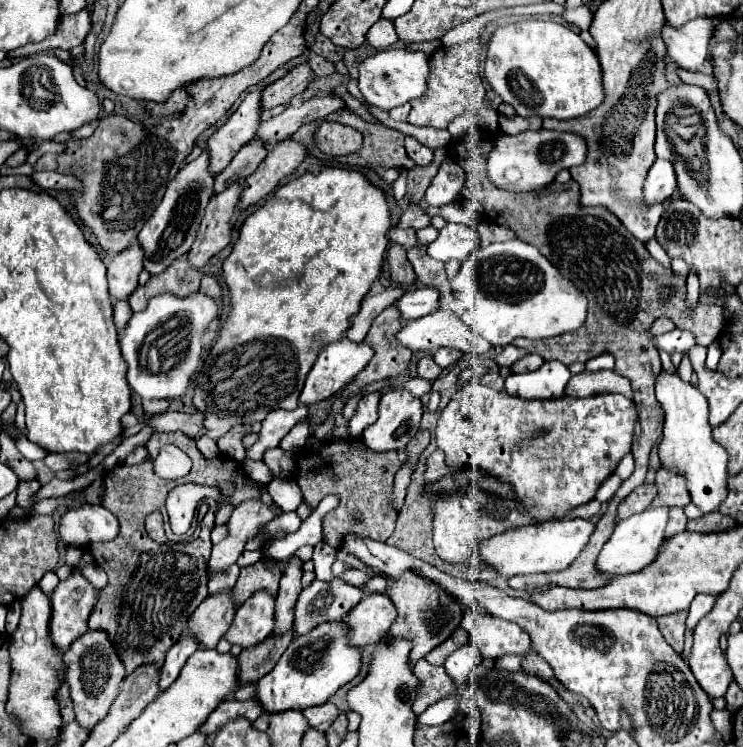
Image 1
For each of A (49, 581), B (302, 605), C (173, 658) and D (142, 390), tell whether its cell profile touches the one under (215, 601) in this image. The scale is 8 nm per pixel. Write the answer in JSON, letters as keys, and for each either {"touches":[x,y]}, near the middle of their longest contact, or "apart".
{"A":"apart","B":"apart","C":{"touches":[194,636]},"D":"apart"}

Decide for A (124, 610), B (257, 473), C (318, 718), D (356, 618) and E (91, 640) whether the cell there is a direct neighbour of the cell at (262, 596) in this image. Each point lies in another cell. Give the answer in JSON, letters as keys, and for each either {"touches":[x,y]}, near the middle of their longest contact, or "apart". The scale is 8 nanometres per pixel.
{"A":"apart","B":"apart","C":"apart","D":"apart","E":"apart"}

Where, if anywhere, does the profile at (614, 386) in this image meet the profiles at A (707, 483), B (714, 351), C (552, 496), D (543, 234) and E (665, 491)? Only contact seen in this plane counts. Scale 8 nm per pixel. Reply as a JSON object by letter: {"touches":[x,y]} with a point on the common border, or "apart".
{"A":"apart","B":"apart","C":{"touches":[599,394]},"D":{"touches":[627,379]},"E":"apart"}

